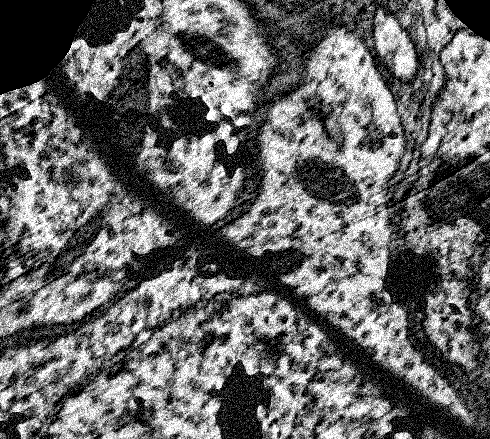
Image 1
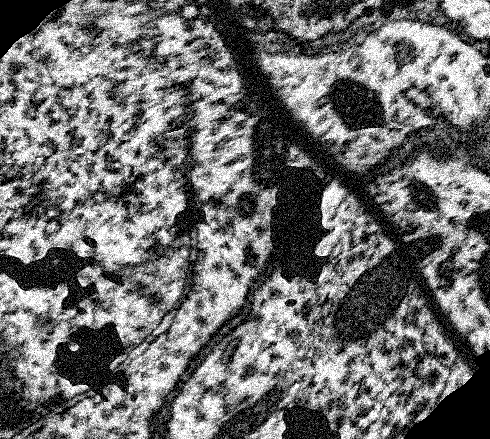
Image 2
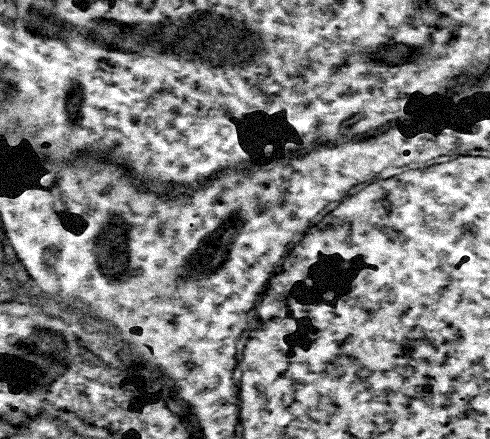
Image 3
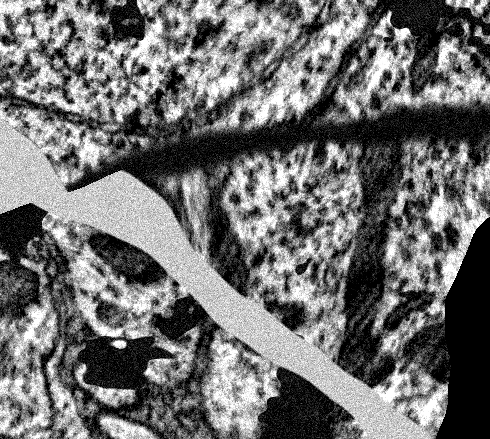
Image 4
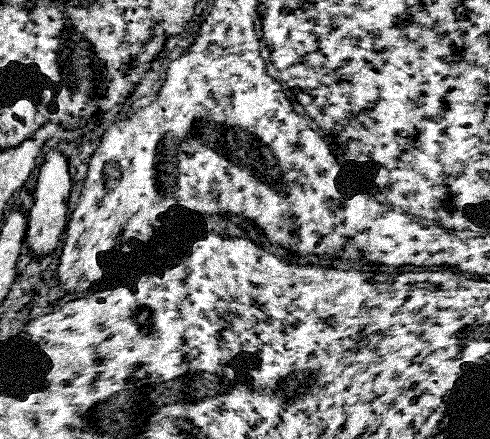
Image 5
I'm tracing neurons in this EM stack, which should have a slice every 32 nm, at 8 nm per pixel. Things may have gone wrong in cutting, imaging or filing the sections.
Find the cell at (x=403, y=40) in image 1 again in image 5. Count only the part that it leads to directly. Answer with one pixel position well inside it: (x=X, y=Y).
(x=46, y=222)

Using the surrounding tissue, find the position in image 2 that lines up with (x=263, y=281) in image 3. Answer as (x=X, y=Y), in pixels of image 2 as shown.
(x=194, y=145)

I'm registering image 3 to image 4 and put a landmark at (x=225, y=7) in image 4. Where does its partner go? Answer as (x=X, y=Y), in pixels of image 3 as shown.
(x=381, y=258)

